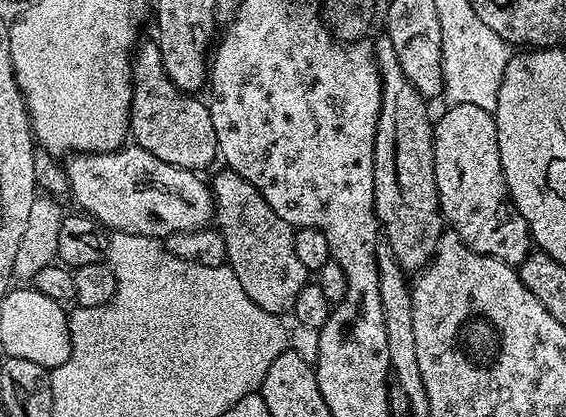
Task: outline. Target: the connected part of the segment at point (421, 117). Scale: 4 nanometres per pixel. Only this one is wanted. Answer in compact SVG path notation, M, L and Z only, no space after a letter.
M384 35L378 37L375 56L381 76L381 106L373 152L373 208L377 211L384 244L389 246L393 258L405 271L420 271L432 259L443 232L441 204L433 174L434 122L431 117L429 121L426 98L411 87L411 79L403 75L391 39Z

